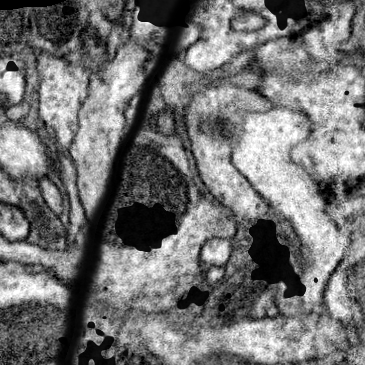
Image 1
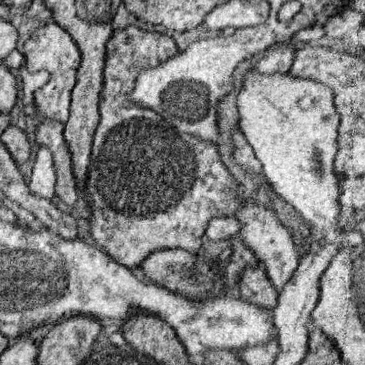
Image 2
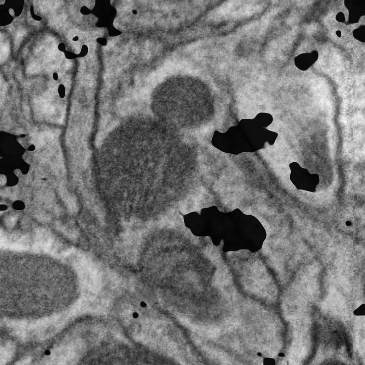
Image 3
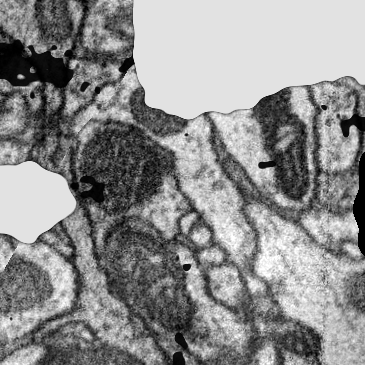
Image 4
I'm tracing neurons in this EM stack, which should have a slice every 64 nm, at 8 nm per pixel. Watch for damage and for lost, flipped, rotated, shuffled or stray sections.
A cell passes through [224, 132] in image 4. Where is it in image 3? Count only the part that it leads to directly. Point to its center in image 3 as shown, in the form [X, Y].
[288, 113]

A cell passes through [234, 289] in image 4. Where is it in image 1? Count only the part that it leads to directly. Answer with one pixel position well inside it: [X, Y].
[266, 307]

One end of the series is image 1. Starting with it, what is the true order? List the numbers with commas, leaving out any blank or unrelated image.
1, 2, 3, 4

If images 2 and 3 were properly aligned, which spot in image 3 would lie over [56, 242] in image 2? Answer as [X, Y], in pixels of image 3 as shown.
[60, 247]

